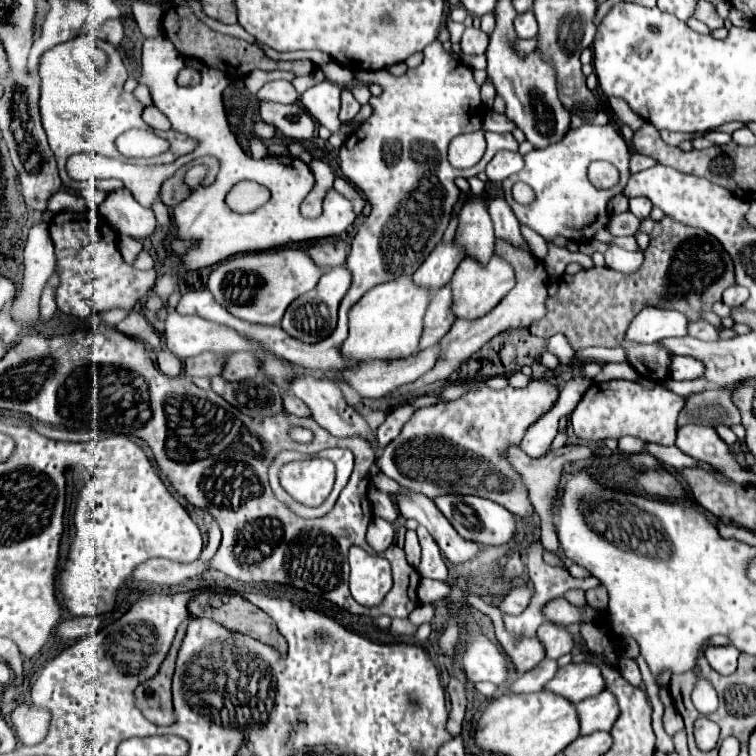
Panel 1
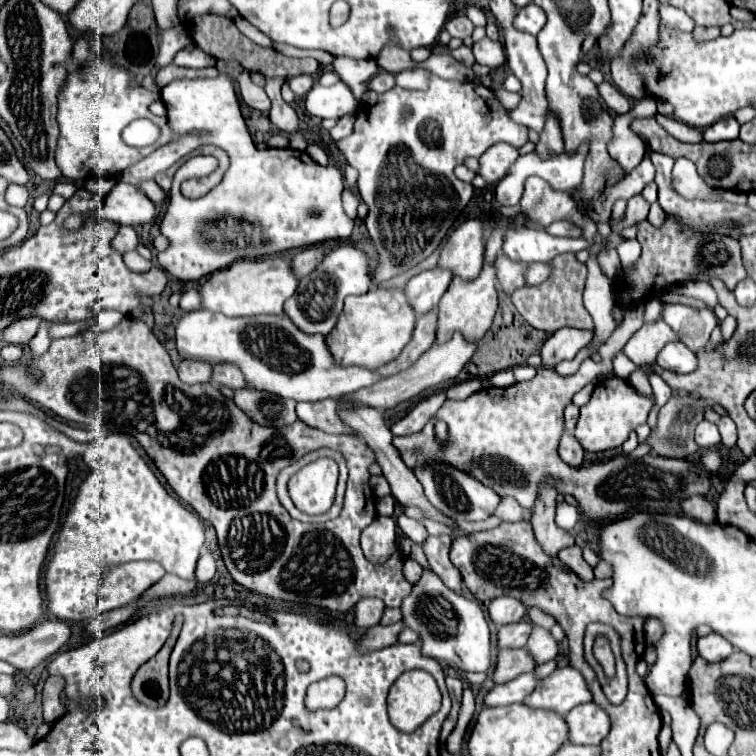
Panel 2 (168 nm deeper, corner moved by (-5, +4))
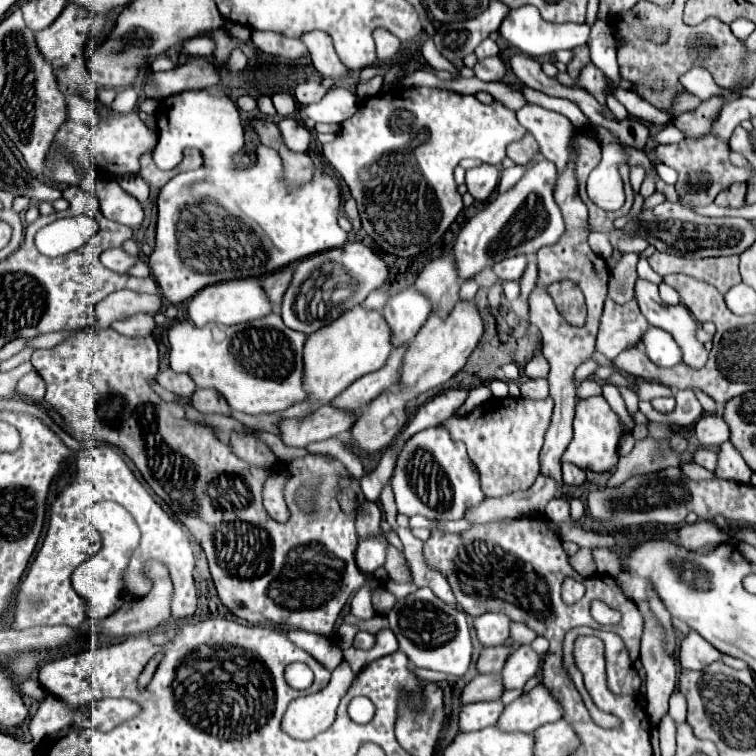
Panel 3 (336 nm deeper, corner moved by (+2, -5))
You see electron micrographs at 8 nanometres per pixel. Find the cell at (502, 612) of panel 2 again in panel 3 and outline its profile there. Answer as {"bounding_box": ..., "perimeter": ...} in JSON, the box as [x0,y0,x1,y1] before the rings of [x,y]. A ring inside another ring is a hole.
{"bounding_box":[475,613,509,647],"perimeter":[[[485,613],[475,619],[477,639],[483,647],[497,647],[509,641],[509,617],[501,613]]]}

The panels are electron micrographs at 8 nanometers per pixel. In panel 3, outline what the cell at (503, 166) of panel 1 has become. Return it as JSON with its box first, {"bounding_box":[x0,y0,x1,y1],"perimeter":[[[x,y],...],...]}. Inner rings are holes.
{"bounding_box":[465,163,499,201],"perimeter":[[[483,163],[483,165],[467,171],[465,185],[467,185],[469,193],[473,195],[473,199],[477,199],[477,201],[485,201],[495,191],[497,183],[499,183],[499,169],[495,165]]]}

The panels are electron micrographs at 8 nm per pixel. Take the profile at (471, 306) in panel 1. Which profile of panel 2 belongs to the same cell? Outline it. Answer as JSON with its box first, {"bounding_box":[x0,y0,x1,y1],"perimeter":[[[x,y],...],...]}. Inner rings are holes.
{"bounding_box":[438,264,498,342],"perimeter":[[[484,264],[478,278],[466,282],[458,276],[452,278],[452,286],[446,290],[444,298],[438,306],[438,342],[446,342],[456,330],[460,330],[466,338],[482,338],[490,328],[496,308],[498,308],[498,288],[496,288],[496,268],[494,264]]]}

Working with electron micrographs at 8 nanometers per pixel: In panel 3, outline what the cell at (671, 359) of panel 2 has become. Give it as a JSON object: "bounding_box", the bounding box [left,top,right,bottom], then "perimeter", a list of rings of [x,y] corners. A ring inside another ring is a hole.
{"bounding_box":[641,327,681,367],"perimeter":[[[649,327],[641,335],[641,343],[647,351],[647,357],[659,367],[673,367],[681,363],[681,349],[667,331],[659,327]]]}

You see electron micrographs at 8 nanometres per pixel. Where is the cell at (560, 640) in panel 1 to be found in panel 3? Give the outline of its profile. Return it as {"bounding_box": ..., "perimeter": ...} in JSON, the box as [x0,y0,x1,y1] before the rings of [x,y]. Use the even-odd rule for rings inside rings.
{"bounding_box":[501,645,541,691],"perimeter":[[[529,645],[517,647],[509,655],[509,659],[505,661],[505,667],[501,671],[503,689],[505,691],[521,689],[531,677],[535,677],[535,673],[539,671],[539,665],[541,665],[541,657]]]}

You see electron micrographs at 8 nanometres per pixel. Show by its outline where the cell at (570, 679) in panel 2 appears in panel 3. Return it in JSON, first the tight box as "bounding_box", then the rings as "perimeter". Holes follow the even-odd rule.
{"bounding_box":[495,685,561,733],"perimeter":[[[537,685],[509,703],[495,727],[505,733],[533,733],[537,727],[557,719],[561,719],[561,705],[553,699],[553,695],[549,695],[549,691],[545,691],[545,687]]]}

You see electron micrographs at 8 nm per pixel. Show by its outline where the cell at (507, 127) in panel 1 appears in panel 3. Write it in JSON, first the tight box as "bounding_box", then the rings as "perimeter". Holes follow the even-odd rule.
{"bounding_box":[517,107,573,173],"perimeter":[[[523,107],[517,111],[517,121],[535,135],[541,155],[557,165],[563,173],[569,163],[569,137],[573,133],[573,123],[555,111],[543,107]]]}

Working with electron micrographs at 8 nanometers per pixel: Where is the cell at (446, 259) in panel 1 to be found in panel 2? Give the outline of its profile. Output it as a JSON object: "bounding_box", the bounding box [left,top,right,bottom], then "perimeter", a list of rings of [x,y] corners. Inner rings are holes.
{"bounding_box":[404,266,452,314],"perimeter":[[[436,266],[432,270],[424,270],[416,276],[412,276],[408,280],[404,292],[408,294],[412,308],[418,314],[424,314],[424,312],[434,310],[438,306],[440,298],[444,296],[444,292],[450,286],[450,280],[452,280],[452,272]]]}

